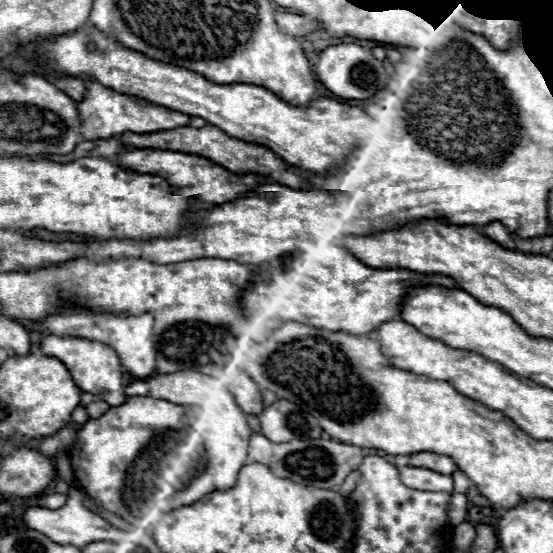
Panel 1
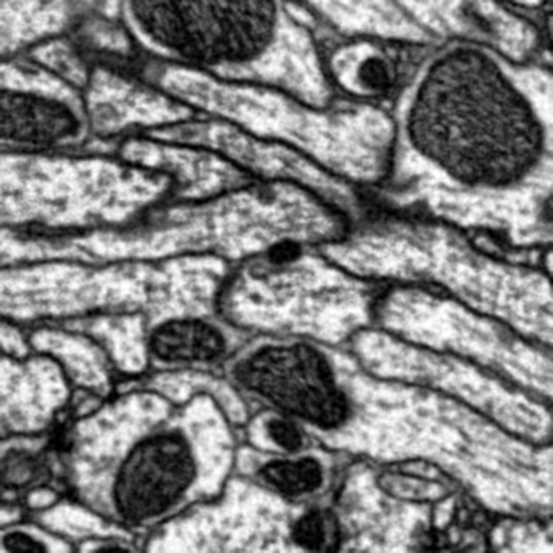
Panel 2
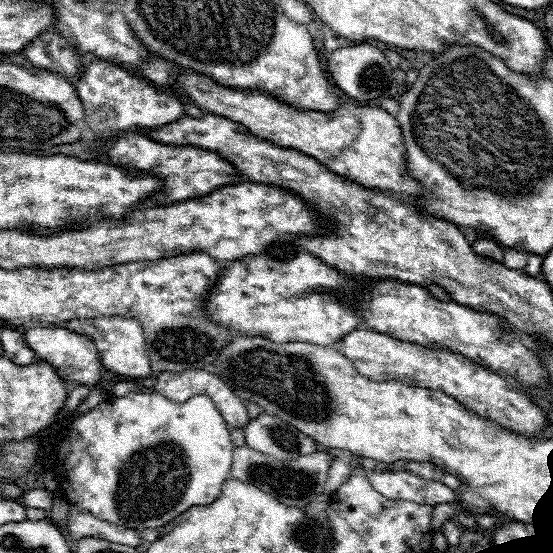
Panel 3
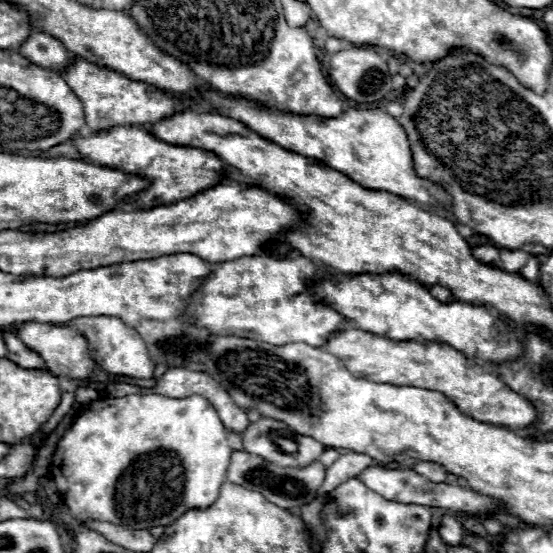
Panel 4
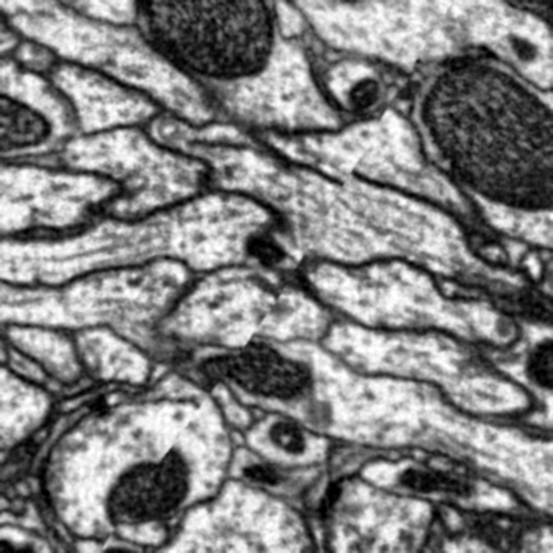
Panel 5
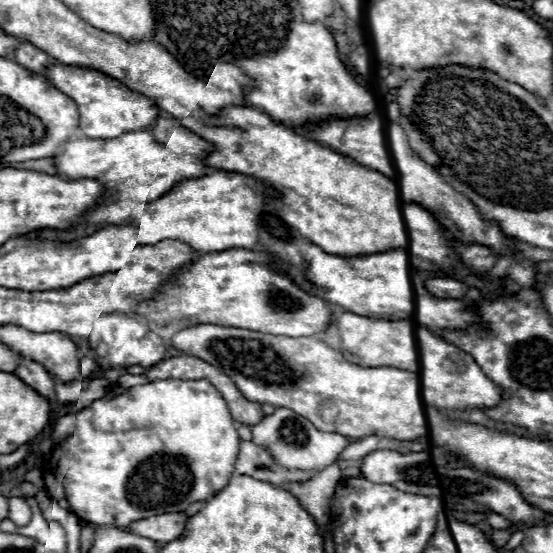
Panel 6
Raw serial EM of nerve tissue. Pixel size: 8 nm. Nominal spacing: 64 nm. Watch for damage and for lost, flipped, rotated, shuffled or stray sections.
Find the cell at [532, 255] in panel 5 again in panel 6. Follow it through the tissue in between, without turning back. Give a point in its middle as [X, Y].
[547, 392]

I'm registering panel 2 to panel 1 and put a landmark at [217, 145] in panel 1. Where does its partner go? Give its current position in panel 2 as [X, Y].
[230, 139]

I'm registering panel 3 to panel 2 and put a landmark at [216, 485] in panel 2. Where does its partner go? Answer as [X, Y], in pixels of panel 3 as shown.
[216, 485]

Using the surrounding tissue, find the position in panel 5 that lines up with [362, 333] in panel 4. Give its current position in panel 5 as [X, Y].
[367, 326]

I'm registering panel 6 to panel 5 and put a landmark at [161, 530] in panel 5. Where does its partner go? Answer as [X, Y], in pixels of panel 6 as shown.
[170, 523]

